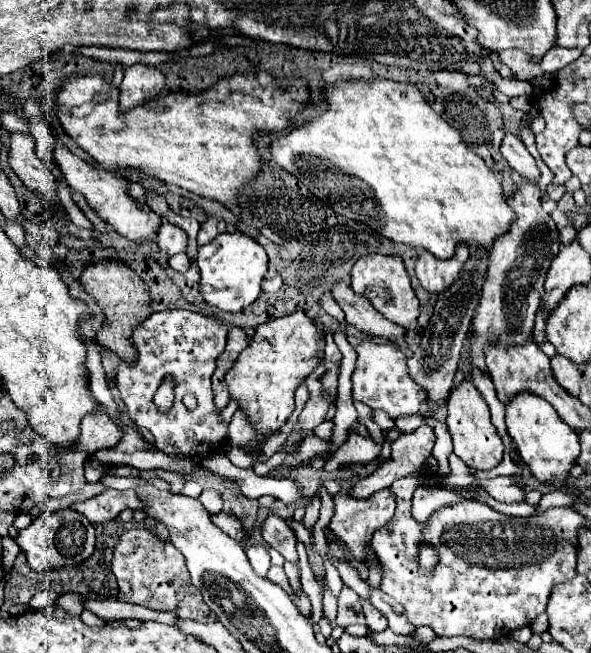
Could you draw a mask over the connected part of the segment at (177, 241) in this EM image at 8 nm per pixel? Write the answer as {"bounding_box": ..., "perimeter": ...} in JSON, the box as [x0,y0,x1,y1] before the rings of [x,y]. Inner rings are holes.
{"bounding_box":[156,223,188,255],"perimeter":[[[162,223],[160,231],[158,231],[158,239],[156,239],[158,247],[168,255],[176,255],[176,253],[186,251],[186,241],[188,241],[186,233],[180,227],[170,225],[170,223]]]}

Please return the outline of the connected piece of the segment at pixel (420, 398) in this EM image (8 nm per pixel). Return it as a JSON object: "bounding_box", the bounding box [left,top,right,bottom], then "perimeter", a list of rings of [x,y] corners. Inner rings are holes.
{"bounding_box":[352,341,428,419],"perimeter":[[[362,341],[354,349],[358,353],[352,373],[354,399],[370,405],[372,409],[386,411],[392,419],[396,419],[398,415],[412,415],[420,411],[420,405],[426,401],[428,393],[410,377],[406,367],[408,357],[404,351],[400,351],[396,345],[378,345],[372,341]]]}

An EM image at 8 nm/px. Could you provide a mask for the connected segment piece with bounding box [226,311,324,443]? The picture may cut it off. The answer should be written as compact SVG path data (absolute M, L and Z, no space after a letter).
M304 311L268 321L260 325L250 345L238 355L234 367L226 375L230 399L248 415L248 421L262 437L262 443L280 431L294 411L296 387L314 371L324 351L324 335L306 317Z

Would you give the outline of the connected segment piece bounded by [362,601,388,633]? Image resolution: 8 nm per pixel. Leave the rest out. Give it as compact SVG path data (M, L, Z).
M362 601L362 607L364 607L364 615L366 615L366 625L370 627L370 631L380 633L380 631L384 631L388 627L386 617L376 607L372 607L370 601Z

